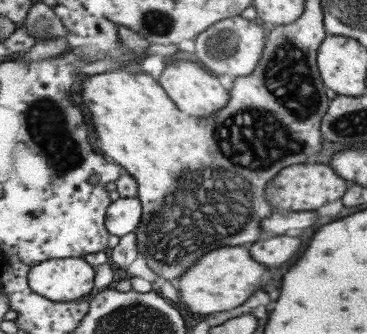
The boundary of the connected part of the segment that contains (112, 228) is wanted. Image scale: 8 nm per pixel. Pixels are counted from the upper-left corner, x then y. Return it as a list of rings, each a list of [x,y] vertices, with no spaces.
[[[119,197],[108,208],[105,219],[106,227],[111,234],[119,238],[135,232],[142,221],[144,209],[142,200],[136,197]]]

